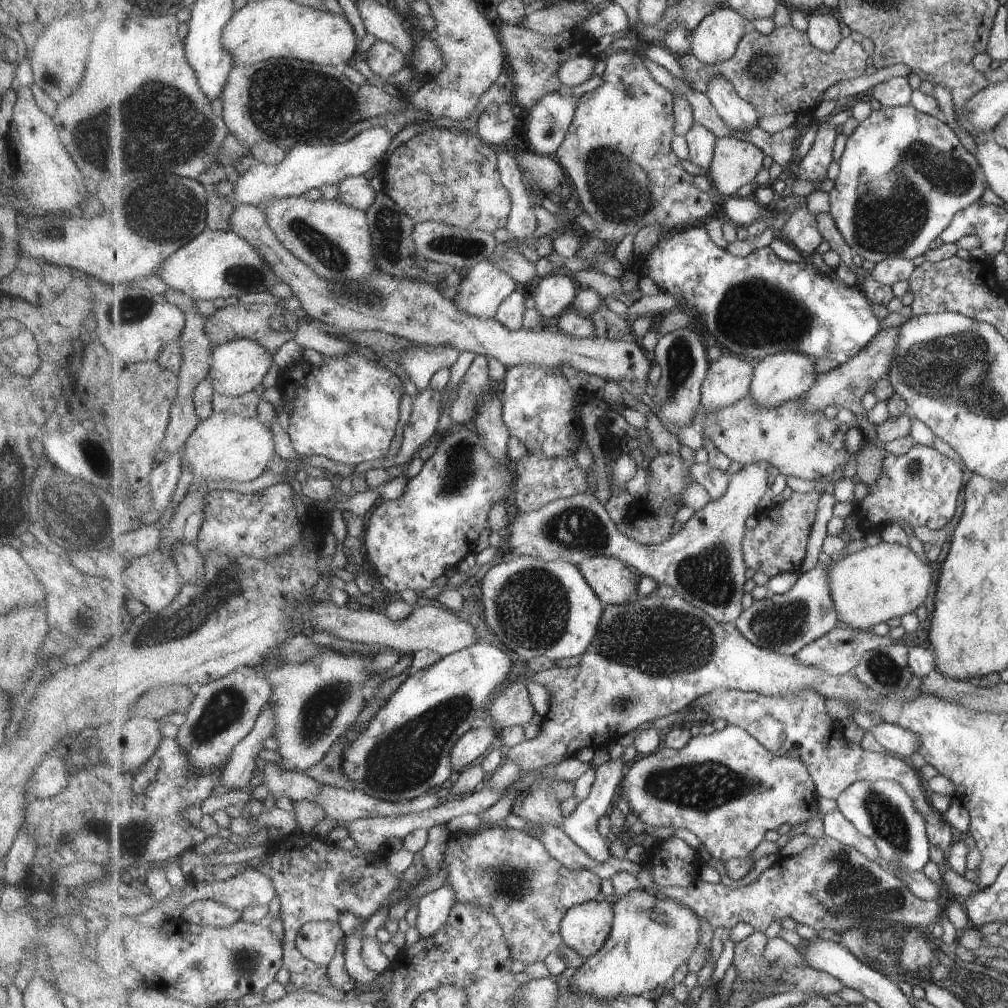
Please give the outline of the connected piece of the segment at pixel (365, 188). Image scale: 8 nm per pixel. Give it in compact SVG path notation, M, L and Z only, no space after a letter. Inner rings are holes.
M365 175L345 178L337 187L338 195L334 199L365 212L375 204L378 196Z

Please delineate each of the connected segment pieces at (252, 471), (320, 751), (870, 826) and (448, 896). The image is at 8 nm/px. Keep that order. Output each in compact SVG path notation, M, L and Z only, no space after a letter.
M214 413L210 418L203 419L199 427L191 434L186 443L183 458L189 462L196 480L235 481L240 484L240 487L247 487L267 471L275 454L277 454L275 432L271 430L271 426L259 422L256 415L251 418L243 418L231 413Z
M325 652L313 661L287 663L268 674L274 687L269 705L276 706L278 717L274 733L279 743L276 751L283 758L281 766L284 770L302 773L313 768L355 724L371 692L363 684L371 676L365 674L365 668L372 658L356 653Z
M878 779L851 784L837 799L837 809L857 828L860 834L873 840L878 856L888 864L898 863L907 871L921 872L931 860L931 842L927 820L915 805L911 794L901 784Z
M445 883L439 889L420 898L416 920L416 929L420 935L435 936L447 926L456 904L455 894L453 886Z

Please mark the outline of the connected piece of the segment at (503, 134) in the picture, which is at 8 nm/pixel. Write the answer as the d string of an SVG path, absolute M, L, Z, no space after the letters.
M509 104L494 105L482 115L475 131L478 136L493 147L503 147L515 134L517 118Z

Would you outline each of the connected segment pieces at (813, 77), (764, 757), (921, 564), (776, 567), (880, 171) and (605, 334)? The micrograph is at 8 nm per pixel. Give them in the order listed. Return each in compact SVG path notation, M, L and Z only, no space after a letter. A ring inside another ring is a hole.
M777 26L768 36L751 30L741 40L733 59L707 65L693 54L674 55L681 64L683 74L693 87L705 93L714 77L723 76L733 84L737 93L748 101L762 116L791 114L800 117L811 114L821 104L822 97L838 83L857 79L865 75L869 54L859 42L843 38L841 45L833 52L816 48L809 39L808 32L801 32L795 26Z
M726 724L721 729L715 730L714 733L703 736L700 734L692 738L689 745L682 750L671 749L670 747L664 747L660 752L637 757L634 760L634 764L631 766L628 774L623 780L623 784L618 792L619 796L624 794L629 802L630 810L634 811L641 821L645 825L645 830L649 830L649 827L673 827L688 829L691 833L694 833L701 844L706 847L706 850L715 859L719 861L725 861L733 859L733 857L746 858L751 855L753 850L765 841L765 836L770 830L777 830L783 824L789 824L790 826L799 824L799 822L805 822L809 818L816 816L821 808L821 803L817 802L817 788L813 781L812 774L809 768L804 764L803 761L790 755L777 755L772 751L769 751L767 747L760 744L756 737L753 737L751 733L744 730L742 727L736 725Z
M881 542L875 547L855 546L841 561L829 560L828 571L832 578L832 598L840 619L847 627L857 631L868 631L876 624L889 622L895 617L903 618L917 612L919 606L924 606L925 600L931 594L935 584L931 563L927 564L921 556L917 556L911 548L899 544Z
M793 492L791 498L781 506L773 506L758 513L758 524L746 531L742 545L744 562L757 573L758 579L771 580L779 574L802 571L820 498L821 495L814 492Z
M912 105L899 107L882 107L880 110L873 111L871 115L862 123L858 124L855 131L847 138L846 148L842 157L839 160L840 172L835 180L834 188L830 193L830 214L833 216L837 229L845 238L848 246L851 248L853 254L857 254L863 259L867 266L876 266L878 263L884 262L889 256L901 256L905 259L917 258L917 256L924 255L929 250L929 244L933 240L941 237L947 228L953 223L955 216L973 207L973 204L981 201L983 192L988 187L986 182L985 172L980 166L980 161L976 156L971 154L963 142L957 138L957 134L951 130L951 126L947 126L946 122L941 117L933 117L921 113Z
M605 305L589 319L592 321L596 337L599 339L641 343L641 338L632 330L630 318L611 312Z

